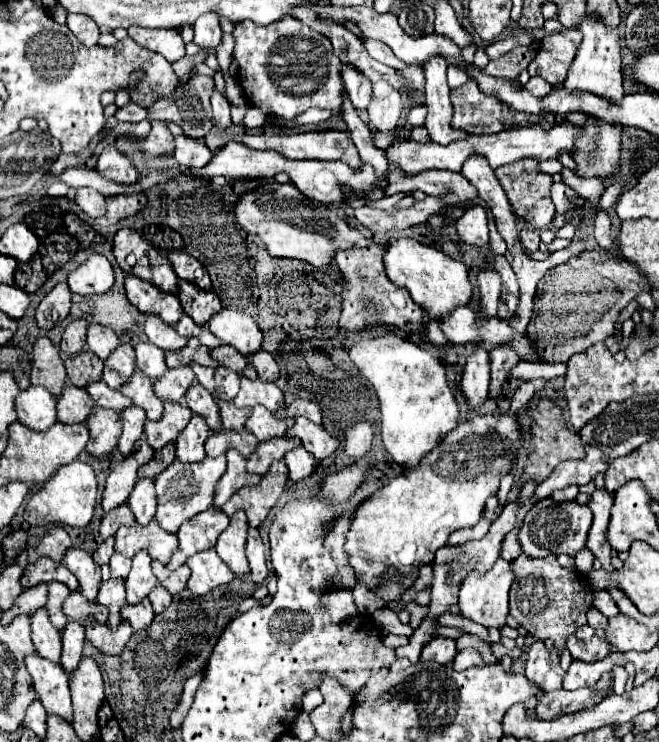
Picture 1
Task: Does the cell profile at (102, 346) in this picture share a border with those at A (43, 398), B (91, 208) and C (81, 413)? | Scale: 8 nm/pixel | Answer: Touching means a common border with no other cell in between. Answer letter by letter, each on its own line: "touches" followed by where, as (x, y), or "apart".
A: apart
B: apart
C: apart

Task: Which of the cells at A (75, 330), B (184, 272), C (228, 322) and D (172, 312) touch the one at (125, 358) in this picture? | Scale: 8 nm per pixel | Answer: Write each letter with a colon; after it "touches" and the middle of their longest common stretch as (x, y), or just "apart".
A: apart
B: apart
C: apart
D: apart

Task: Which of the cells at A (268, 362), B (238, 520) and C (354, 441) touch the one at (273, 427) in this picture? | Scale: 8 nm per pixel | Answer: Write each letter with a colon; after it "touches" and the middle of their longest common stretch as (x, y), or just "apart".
A: apart
B: apart
C: apart

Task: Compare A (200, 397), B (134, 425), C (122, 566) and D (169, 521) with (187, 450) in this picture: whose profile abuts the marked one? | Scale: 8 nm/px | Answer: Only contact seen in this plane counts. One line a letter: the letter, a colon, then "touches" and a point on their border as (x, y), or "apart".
A: touches (204, 420)
B: apart
C: apart
D: touches (190, 463)

